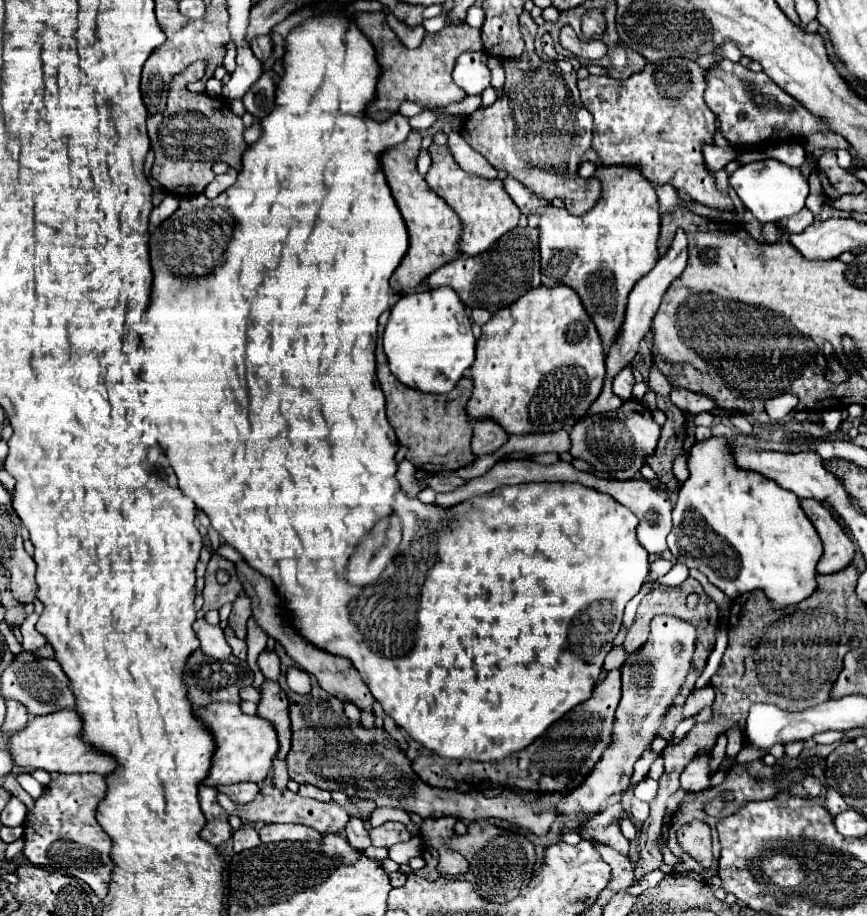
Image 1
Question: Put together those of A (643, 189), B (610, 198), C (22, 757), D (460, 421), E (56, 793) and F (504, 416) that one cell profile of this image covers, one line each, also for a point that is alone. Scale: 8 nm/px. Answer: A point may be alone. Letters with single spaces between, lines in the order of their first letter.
A B
C
D
E
F

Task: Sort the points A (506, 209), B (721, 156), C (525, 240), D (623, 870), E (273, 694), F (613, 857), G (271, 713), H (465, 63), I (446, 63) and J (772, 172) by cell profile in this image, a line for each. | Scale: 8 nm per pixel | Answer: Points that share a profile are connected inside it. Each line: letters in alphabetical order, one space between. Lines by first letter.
A
B
C
D F
E G
H
I
J

